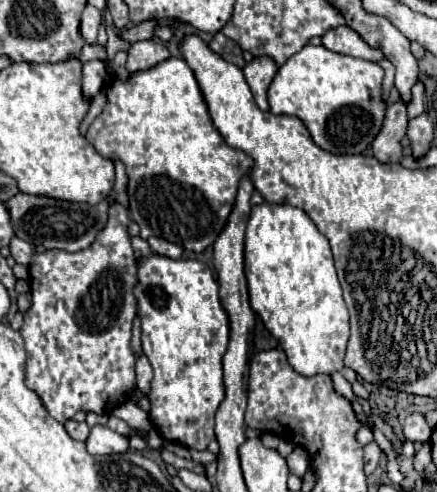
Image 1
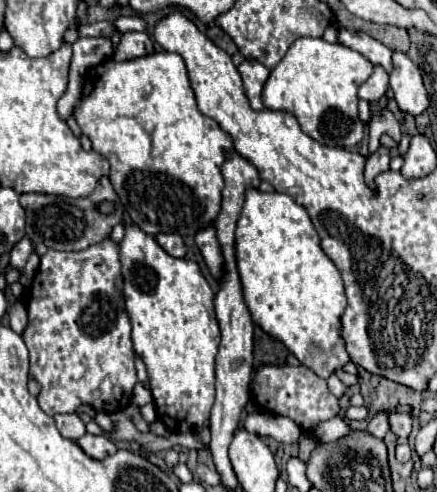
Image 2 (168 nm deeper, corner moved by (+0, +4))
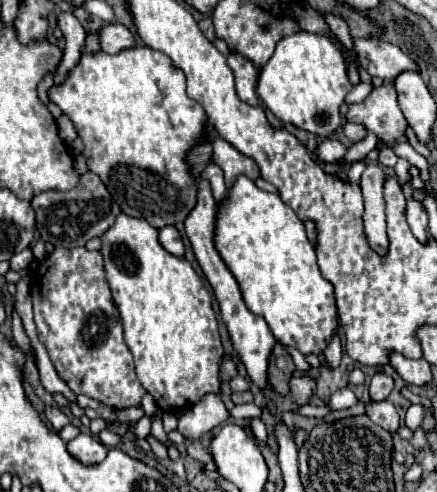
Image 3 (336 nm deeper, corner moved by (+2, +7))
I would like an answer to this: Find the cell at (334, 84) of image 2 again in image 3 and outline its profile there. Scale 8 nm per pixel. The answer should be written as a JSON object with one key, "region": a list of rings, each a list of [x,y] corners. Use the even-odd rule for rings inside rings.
{"region":[[[301,30],[283,38],[271,60],[261,68],[257,96],[281,122],[293,124],[315,136],[329,138],[343,126],[339,108],[351,88],[353,84],[347,76],[347,64],[337,44],[327,36]]]}

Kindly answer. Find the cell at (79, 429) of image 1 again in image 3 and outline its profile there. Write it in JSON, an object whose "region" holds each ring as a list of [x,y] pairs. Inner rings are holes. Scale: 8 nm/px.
{"region":[[[47,406],[45,408],[45,416],[47,416],[47,420],[53,424],[53,428],[59,432],[61,428],[65,428],[67,424],[71,424],[71,420],[69,420],[69,416],[59,408],[59,406]]]}

